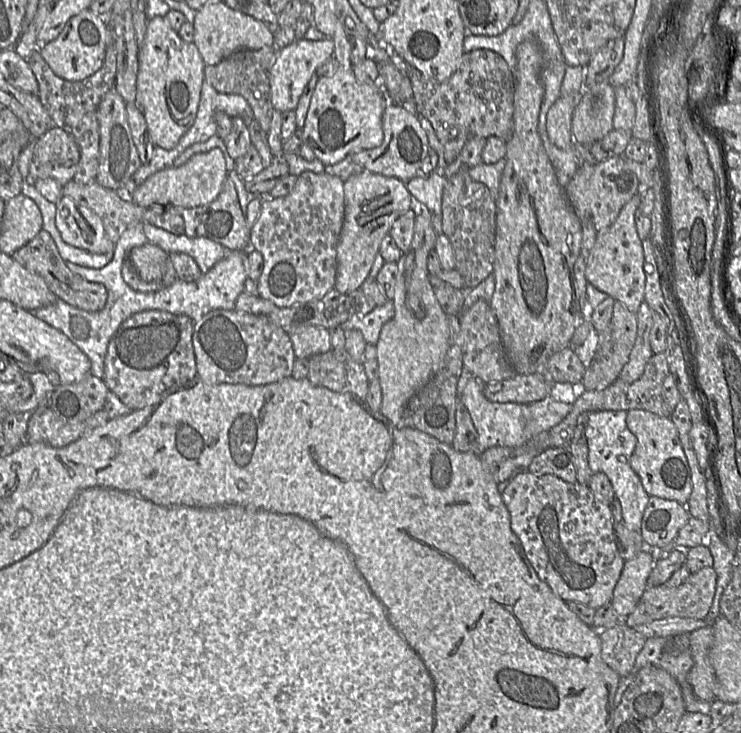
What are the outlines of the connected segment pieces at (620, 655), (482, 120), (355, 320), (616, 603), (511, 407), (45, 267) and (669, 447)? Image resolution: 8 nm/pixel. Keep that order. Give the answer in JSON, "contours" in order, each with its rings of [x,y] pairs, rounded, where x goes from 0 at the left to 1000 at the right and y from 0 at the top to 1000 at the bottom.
{"contours":[[[[841,847],[808,859],[811,898],[837,924],[850,920],[872,870]]],[[[661,67],[626,72],[615,97],[601,111],[578,108],[564,94],[548,86],[557,121],[561,153],[580,165],[599,201],[599,214],[611,222],[628,195],[637,187],[669,186],[688,190],[694,177],[695,102],[682,80]]],[[[530,408],[522,409],[517,416],[507,417],[502,424],[493,430],[476,431],[466,441],[459,443],[463,450],[484,450],[494,469],[507,469],[517,443],[532,430]]],[[[869,748],[842,768],[823,821],[837,842],[845,843],[856,834],[874,801],[874,789],[885,764],[884,753]]],[[[625,502],[617,523],[617,536],[621,548],[633,561],[644,588],[648,618],[667,608],[700,610],[727,591],[753,580],[773,557],[773,553],[756,548],[744,540],[715,551],[663,548],[652,538],[653,527],[655,523]]],[[[59,312],[15,351],[36,368],[55,377],[77,407],[120,426],[135,424],[140,420],[146,405],[142,390],[136,386],[117,383],[99,372],[81,349],[72,325]]],[[[854,558],[846,561],[845,580],[860,599],[852,622],[852,637],[862,649],[873,674],[926,689],[934,667],[933,645],[914,585],[904,569]]]]}

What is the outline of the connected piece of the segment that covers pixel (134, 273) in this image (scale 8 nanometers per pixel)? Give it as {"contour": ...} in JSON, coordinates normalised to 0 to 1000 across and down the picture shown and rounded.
{"contour":[[[204,332],[181,337],[165,364],[167,383],[181,396],[209,398],[220,393],[219,377],[225,367],[227,347]]]}

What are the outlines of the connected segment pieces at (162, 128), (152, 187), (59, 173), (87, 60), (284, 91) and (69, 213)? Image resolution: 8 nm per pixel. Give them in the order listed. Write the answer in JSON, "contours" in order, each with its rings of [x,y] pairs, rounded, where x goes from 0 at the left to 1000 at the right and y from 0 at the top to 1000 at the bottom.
{"contours":[[[[211,22],[198,29],[186,70],[182,141],[193,154],[208,199],[224,205],[235,202],[260,169],[275,109],[275,91],[263,60],[247,56],[221,23]]],[[[296,202],[260,211],[240,228],[227,228],[201,240],[184,255],[178,274],[190,282],[205,278],[232,278],[250,284],[274,281],[286,276],[296,265],[306,241],[305,218]]],[[[73,172],[47,191],[36,247],[46,251],[51,244],[70,243],[86,255],[99,246],[107,220],[108,203],[100,184],[86,173]]],[[[121,12],[99,22],[80,49],[54,65],[54,71],[70,95],[93,111],[109,111],[128,101],[139,89],[148,18],[131,22]]],[[[412,52],[397,55],[389,63],[371,70],[371,82],[363,101],[366,139],[372,151],[379,154],[397,150],[402,138],[428,93],[451,72],[451,56],[445,52],[437,55],[414,55]]],[[[84,267],[77,277],[74,306],[88,332],[124,345],[140,347],[152,344],[155,332],[140,314],[138,299],[123,285],[104,280],[93,267]]]]}

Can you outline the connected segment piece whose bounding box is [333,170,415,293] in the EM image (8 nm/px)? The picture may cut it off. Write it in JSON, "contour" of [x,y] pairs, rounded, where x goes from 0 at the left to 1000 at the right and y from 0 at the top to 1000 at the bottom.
{"contour":[[[489,232],[464,248],[466,289],[455,330],[455,371],[451,394],[471,400],[484,394],[495,381],[510,348],[516,326],[529,306],[560,277],[548,248],[498,232]]]}

